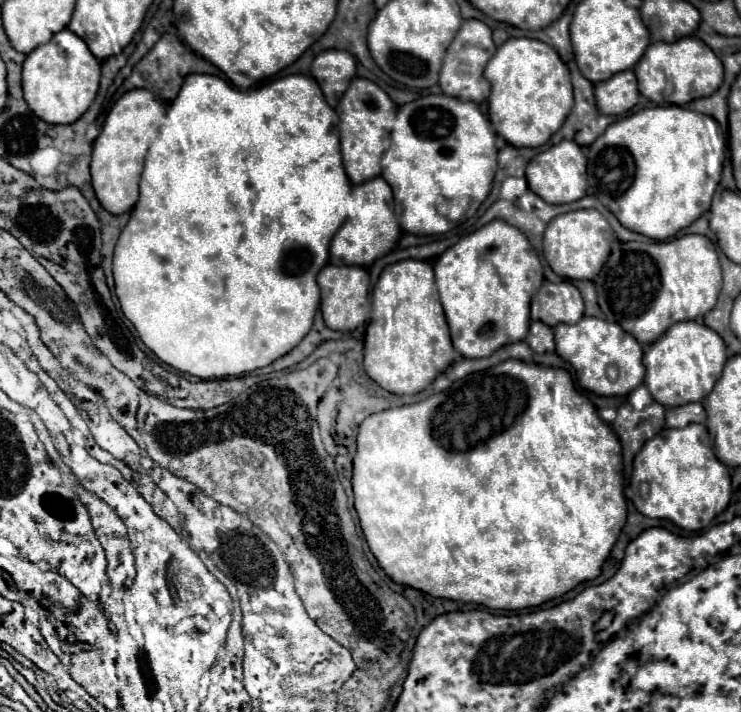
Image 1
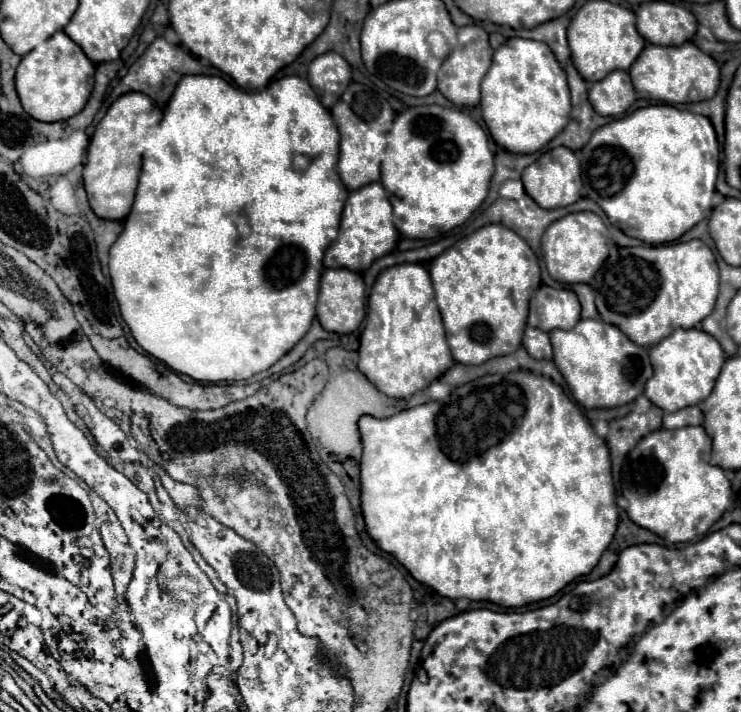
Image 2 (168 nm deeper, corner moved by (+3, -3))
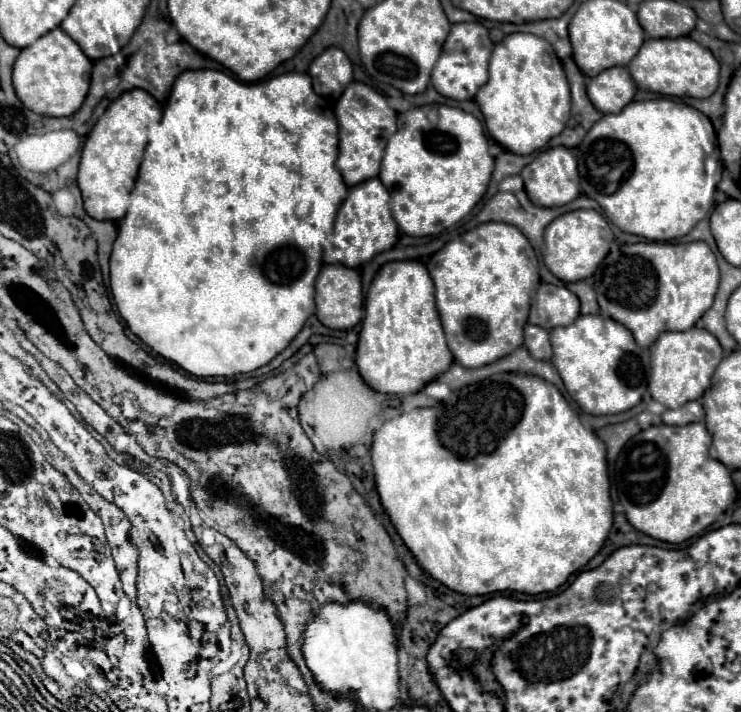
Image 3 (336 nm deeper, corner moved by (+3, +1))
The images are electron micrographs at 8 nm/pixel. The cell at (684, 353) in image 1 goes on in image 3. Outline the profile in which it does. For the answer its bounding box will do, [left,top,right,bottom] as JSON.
[649,328,723,408]

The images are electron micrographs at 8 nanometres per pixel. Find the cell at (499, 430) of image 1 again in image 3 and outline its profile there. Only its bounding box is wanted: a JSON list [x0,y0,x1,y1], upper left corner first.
[371,374,613,596]

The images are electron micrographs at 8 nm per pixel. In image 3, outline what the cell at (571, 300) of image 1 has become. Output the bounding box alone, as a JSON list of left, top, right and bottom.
[528,284,579,330]

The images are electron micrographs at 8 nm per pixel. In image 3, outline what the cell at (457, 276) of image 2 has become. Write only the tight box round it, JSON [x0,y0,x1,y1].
[427,222,538,368]

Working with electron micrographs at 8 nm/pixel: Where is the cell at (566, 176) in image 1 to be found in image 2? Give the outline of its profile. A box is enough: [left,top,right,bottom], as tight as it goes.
[523,148,581,208]

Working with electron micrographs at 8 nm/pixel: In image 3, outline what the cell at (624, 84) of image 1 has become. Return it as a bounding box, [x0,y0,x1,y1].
[587,66,635,114]

